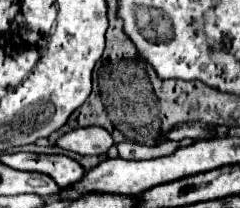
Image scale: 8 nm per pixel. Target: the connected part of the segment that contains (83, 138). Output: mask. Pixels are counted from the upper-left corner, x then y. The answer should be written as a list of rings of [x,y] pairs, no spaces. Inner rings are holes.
[[[88,126],[64,134],[56,144],[64,150],[72,150],[78,154],[104,154],[114,144],[114,140],[108,130],[100,126]]]

